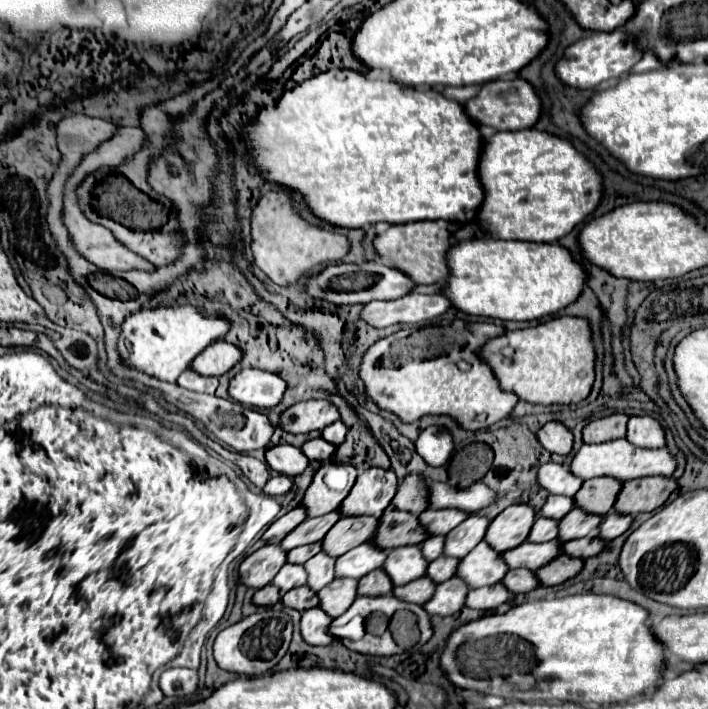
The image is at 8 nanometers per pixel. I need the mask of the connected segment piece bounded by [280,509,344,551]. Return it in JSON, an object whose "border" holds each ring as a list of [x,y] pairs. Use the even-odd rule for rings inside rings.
{"border":[[[340,509],[328,513],[328,515],[320,515],[320,517],[312,517],[308,521],[304,521],[304,525],[300,525],[300,529],[292,531],[280,545],[284,545],[284,549],[294,549],[300,545],[308,545],[308,543],[316,543],[322,541],[326,537],[326,533],[342,519],[344,515],[340,513]]]}

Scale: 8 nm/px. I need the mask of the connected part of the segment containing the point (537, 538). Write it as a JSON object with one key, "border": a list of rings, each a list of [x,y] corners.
{"border":[[[538,517],[536,525],[532,527],[532,537],[528,537],[528,541],[534,543],[544,543],[544,541],[552,541],[558,537],[558,519],[550,519],[550,517]]]}

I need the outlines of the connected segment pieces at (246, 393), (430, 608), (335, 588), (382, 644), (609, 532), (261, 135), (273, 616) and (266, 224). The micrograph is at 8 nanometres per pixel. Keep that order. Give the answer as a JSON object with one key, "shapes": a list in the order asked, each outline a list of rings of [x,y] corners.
{"shapes":[[[[242,369],[230,381],[228,393],[242,405],[270,409],[282,401],[286,387],[288,383],[276,373],[262,369]]],[[[452,577],[452,581],[444,581],[436,587],[436,597],[432,597],[432,601],[424,605],[424,609],[430,615],[454,615],[466,605],[468,591],[470,587],[466,581],[462,581],[460,577]]],[[[336,579],[332,585],[320,589],[320,607],[330,617],[340,617],[358,597],[358,581],[356,579]]],[[[392,633],[386,635],[364,635],[360,641],[350,641],[350,639],[342,639],[342,643],[358,653],[364,655],[396,655],[398,653],[398,645],[392,639]]],[[[606,513],[602,525],[600,525],[600,537],[610,541],[618,535],[624,535],[634,523],[634,517],[630,515],[620,515],[620,513]]],[[[330,69],[326,73],[320,73],[302,85],[294,87],[292,91],[284,93],[284,97],[276,103],[276,107],[268,107],[260,113],[260,117],[246,129],[246,139],[250,147],[254,149],[254,163],[262,171],[264,179],[276,181],[284,187],[292,187],[300,191],[306,197],[306,203],[314,211],[316,217],[326,219],[332,225],[338,227],[366,227],[370,223],[378,221],[388,221],[388,223],[410,223],[410,221],[424,221],[424,219],[444,219],[444,221],[458,221],[458,223],[468,223],[474,219],[474,211],[482,207],[482,201],[486,197],[484,185],[478,177],[478,167],[480,167],[480,155],[482,155],[482,133],[478,123],[474,123],[466,113],[464,105],[444,97],[440,91],[432,87],[404,87],[396,81],[372,81],[366,79],[362,73],[352,71],[352,69]]],[[[282,603],[262,607],[260,611],[244,617],[242,621],[218,633],[214,641],[214,659],[220,669],[234,671],[248,677],[262,675],[270,671],[288,651],[288,645],[292,641],[292,631],[288,631],[290,627],[292,627],[292,619],[286,613],[286,609],[282,609]]],[[[268,191],[252,213],[252,251],[256,265],[280,287],[296,285],[318,263],[340,261],[350,251],[346,235],[308,223],[294,209],[286,191]]]]}

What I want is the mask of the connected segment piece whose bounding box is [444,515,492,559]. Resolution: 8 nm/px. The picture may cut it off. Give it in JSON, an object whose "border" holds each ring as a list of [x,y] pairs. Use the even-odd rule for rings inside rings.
{"border":[[[472,515],[468,521],[464,521],[464,525],[458,525],[450,535],[446,535],[448,541],[446,541],[444,555],[458,557],[458,559],[466,557],[478,543],[484,541],[490,523],[492,523],[490,517]]]}

